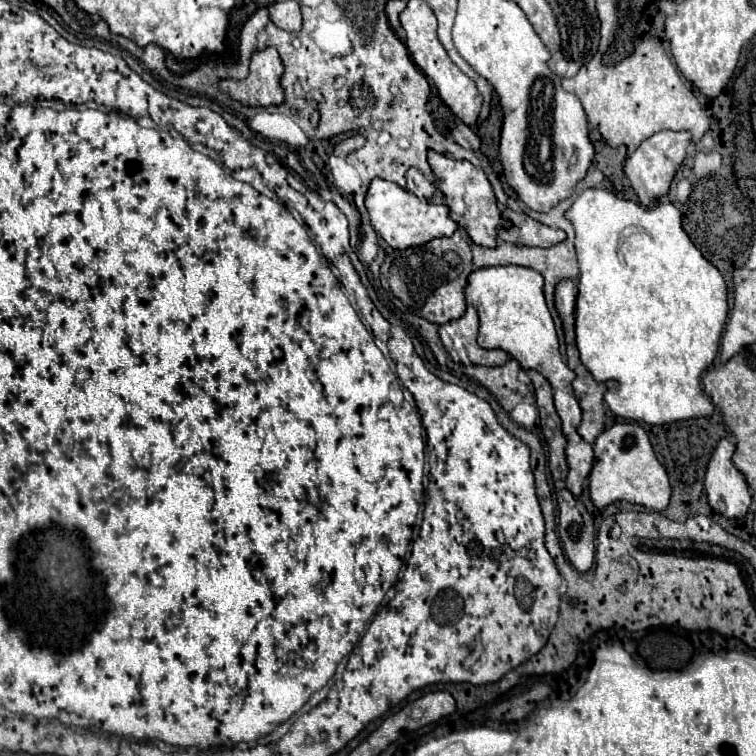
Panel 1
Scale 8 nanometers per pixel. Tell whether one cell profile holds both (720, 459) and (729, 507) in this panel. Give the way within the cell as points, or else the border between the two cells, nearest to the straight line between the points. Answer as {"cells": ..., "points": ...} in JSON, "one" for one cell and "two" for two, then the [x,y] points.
{"cells":"one","points":[[730,506]]}

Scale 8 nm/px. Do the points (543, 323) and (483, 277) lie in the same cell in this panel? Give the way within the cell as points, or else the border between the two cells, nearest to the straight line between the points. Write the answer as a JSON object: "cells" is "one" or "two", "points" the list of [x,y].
{"cells":"one","points":[[532,302]]}

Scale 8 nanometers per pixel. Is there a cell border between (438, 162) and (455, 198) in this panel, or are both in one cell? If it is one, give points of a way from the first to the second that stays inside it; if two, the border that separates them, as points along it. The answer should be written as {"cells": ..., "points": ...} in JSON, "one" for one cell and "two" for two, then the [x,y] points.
{"cells":"one","points":[[444,174],[452,180]]}

